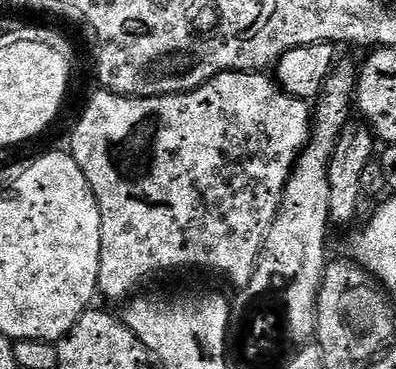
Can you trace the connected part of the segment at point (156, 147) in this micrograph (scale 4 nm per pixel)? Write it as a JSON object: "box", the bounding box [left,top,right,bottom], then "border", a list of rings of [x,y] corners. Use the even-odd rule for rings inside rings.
{"box":[70,71,313,300],"border":[[[223,71],[213,79],[208,79],[193,91],[183,91],[181,95],[155,95],[149,99],[138,99],[130,95],[117,95],[115,91],[100,89],[100,92],[88,103],[84,116],[76,123],[72,131],[70,154],[82,169],[100,210],[100,228],[102,229],[102,249],[100,250],[100,268],[98,269],[98,288],[101,296],[108,299],[127,300],[141,290],[147,279],[160,275],[163,271],[213,271],[221,275],[228,283],[241,289],[247,288],[250,277],[256,268],[266,233],[274,225],[278,209],[284,200],[284,190],[292,170],[308,143],[312,133],[313,108],[305,100],[287,95],[275,78],[255,71]]]}

